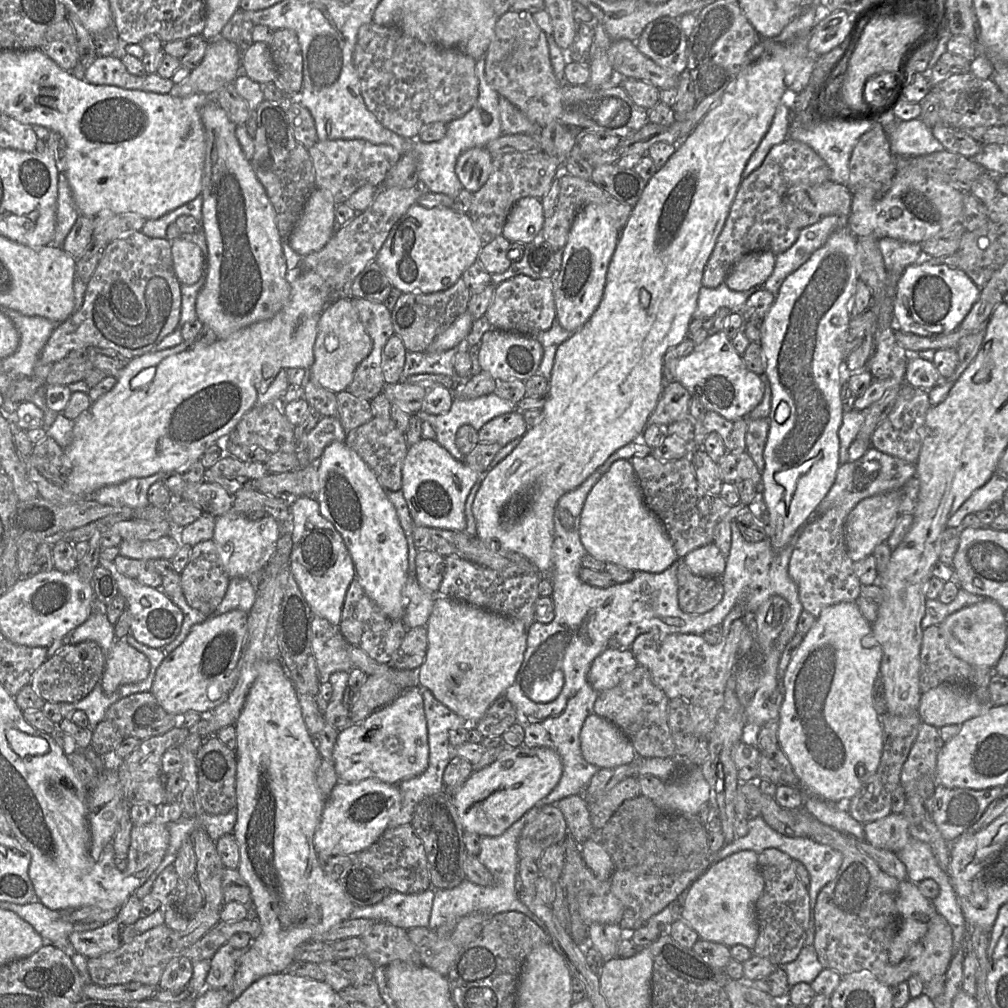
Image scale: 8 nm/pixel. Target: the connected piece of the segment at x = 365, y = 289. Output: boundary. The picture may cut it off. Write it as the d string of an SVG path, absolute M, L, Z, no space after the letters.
M376 261L371 262L355 278L351 296L372 302L384 302L393 288L392 283Z

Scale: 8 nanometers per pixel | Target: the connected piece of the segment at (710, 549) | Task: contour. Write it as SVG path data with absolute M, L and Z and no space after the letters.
M714 544L696 548L682 558L691 572L702 577L721 578L726 565L726 559Z

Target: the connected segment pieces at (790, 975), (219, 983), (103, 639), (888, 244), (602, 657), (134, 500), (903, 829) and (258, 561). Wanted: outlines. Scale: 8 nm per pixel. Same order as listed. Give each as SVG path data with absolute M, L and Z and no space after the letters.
M804 945L795 960L783 966L790 987L799 982L811 982L824 969L818 960L814 946Z
M226 943L210 959L210 969L205 979L206 988L231 990L237 968L237 961L233 957L234 950Z
M98 601L97 609L92 611L88 619L68 636L69 644L86 641L96 642L106 657L116 639L114 626L109 622L106 615L106 605L101 601Z
M885 237L878 240L878 247L888 274L902 274L907 266L925 258L918 243Z
M607 648L592 662L587 680L600 693L615 687L637 665L631 649Z
M158 472L144 478L131 478L118 484L96 490L92 498L100 504L143 508L149 505L149 487L163 479L165 472Z
M891 812L886 817L864 824L865 840L877 848L899 852L911 838L908 821L900 813Z
M225 514L215 518L212 540L217 546L226 574L230 578L247 578L264 568L268 558L273 554L279 537L279 522L270 515L251 521L246 515Z

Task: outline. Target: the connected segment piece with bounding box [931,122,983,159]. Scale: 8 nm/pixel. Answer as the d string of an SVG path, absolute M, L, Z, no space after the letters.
M942 122L935 124L931 131L934 137L942 144L944 150L968 159L978 154L983 148L981 143L972 139L962 130L942 124Z

